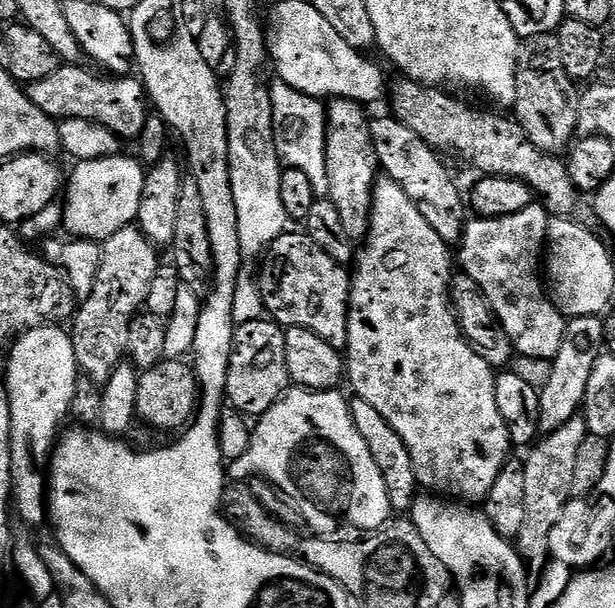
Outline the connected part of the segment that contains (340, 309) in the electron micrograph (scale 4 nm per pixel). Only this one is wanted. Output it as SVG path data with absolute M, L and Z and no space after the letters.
M289 229L279 235L268 248L262 262L264 264L260 267L260 275L258 274L260 296L271 322L278 323L285 329L289 327L310 329L310 333L318 333L318 337L322 337L327 343L334 345L334 349L343 352L348 346L348 306L352 292L349 268L343 263L334 261L334 257L330 257L326 249L320 248L300 229L297 231Z

